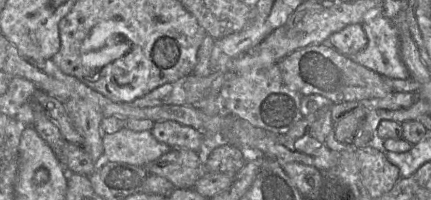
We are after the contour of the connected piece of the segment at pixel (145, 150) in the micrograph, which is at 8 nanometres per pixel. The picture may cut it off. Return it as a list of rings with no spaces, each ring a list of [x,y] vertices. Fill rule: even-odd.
[[[126,127],[112,134],[103,134],[104,161],[145,167],[168,153],[171,147],[155,139],[151,131],[132,131]]]

